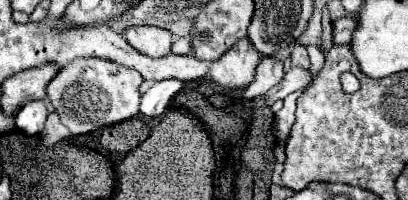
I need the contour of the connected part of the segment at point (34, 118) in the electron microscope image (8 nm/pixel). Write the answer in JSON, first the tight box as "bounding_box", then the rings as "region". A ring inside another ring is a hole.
{"bounding_box":[16,100,46,136],"region":[[[32,100],[32,102],[26,102],[20,112],[16,114],[16,128],[28,136],[34,136],[34,134],[40,134],[42,128],[44,128],[44,122],[46,122],[46,106],[42,100]]]}

